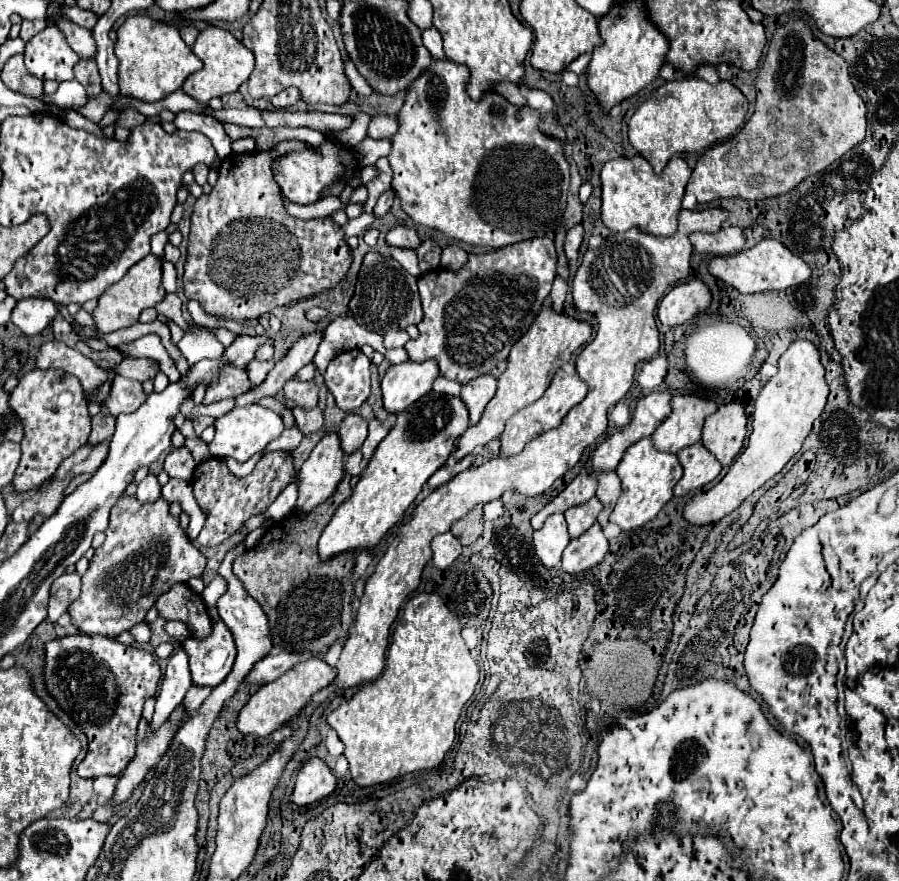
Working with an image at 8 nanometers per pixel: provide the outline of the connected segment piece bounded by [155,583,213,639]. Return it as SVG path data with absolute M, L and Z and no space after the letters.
M187 583L173 585L167 593L163 593L155 603L159 617L165 621L179 619L187 625L189 635L195 639L209 637L211 633L211 617L207 613L205 601L199 593L191 591Z

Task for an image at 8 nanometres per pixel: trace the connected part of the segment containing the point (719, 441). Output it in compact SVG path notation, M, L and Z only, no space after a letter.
M741 403L721 405L703 425L701 443L717 457L721 465L729 465L739 453L745 437L747 415Z

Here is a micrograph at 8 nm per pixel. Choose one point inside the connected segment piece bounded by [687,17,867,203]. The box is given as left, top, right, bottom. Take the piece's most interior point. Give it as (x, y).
(808, 114)

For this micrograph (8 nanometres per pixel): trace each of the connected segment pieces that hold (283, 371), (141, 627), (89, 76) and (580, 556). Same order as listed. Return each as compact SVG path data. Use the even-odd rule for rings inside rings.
M313 333L313 335L305 335L301 337L291 349L289 353L275 363L275 367L269 371L267 379L261 385L255 385L249 389L249 393L241 393L239 397L235 397L235 405L237 407L245 407L251 403L257 403L263 397L275 397L279 395L279 391L283 389L283 385L295 377L295 373L305 367L307 363L313 361L313 355L317 353L317 347L321 343L321 335Z
M143 621L143 623L139 623L139 625L135 625L135 627L133 627L129 633L133 635L135 643L147 643L147 641L149 641L149 637L151 637L149 625L147 625L145 621Z
M81 59L75 65L75 79L85 87L89 97L99 95L99 91L101 91L101 77L99 77L95 59Z
M595 523L581 537L571 539L567 549L563 551L561 569L565 573L583 573L599 565L607 551L609 551L609 541L603 535L603 527Z

